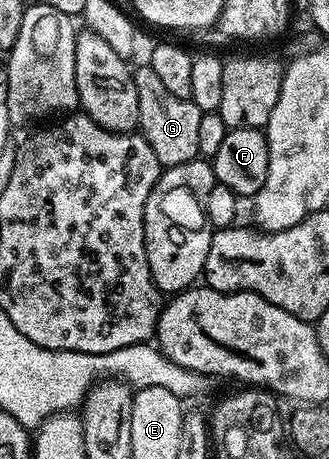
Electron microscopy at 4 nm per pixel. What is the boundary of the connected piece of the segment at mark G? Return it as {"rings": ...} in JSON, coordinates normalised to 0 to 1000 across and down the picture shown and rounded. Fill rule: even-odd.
{"rings":[[[432,139],[407,153],[413,209],[426,218],[419,237],[419,275],[432,298],[450,305],[462,331],[474,331],[483,364],[502,366],[593,351],[605,342],[605,281],[614,240],[574,214],[523,209],[498,181],[480,172],[474,157],[450,139]]]}

